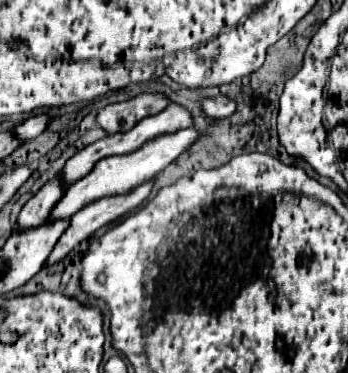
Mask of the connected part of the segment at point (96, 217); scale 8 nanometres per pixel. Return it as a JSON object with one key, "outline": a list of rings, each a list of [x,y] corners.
{"outline":[[[149,180],[147,184],[141,184],[141,188],[135,188],[135,192],[129,192],[127,196],[103,198],[103,200],[87,204],[85,208],[75,212],[69,218],[67,232],[63,232],[63,236],[55,244],[45,266],[53,266],[53,264],[61,262],[81,240],[87,240],[101,226],[111,224],[117,218],[121,218],[121,216],[129,214],[131,210],[135,210],[137,206],[141,206],[149,196],[151,186],[153,186],[153,180]]]}

